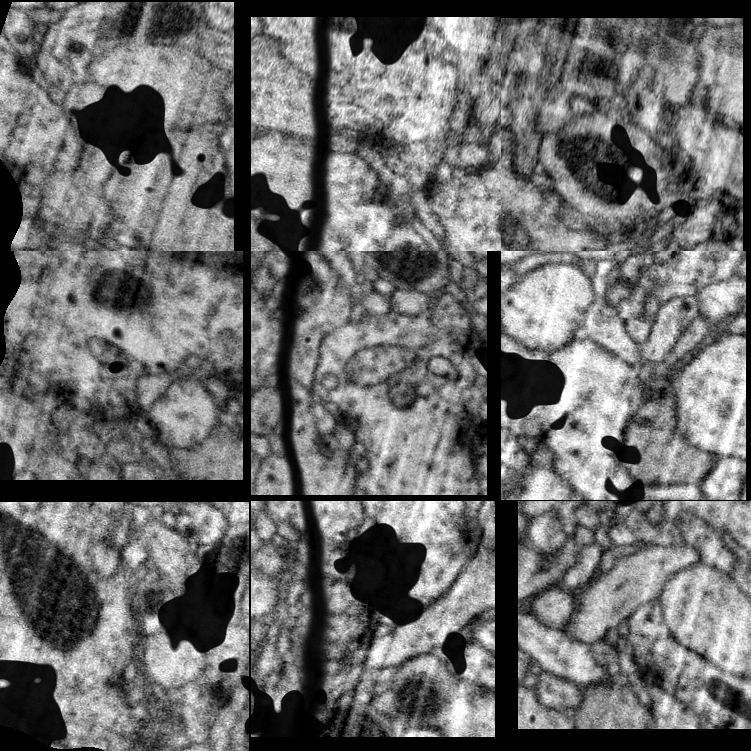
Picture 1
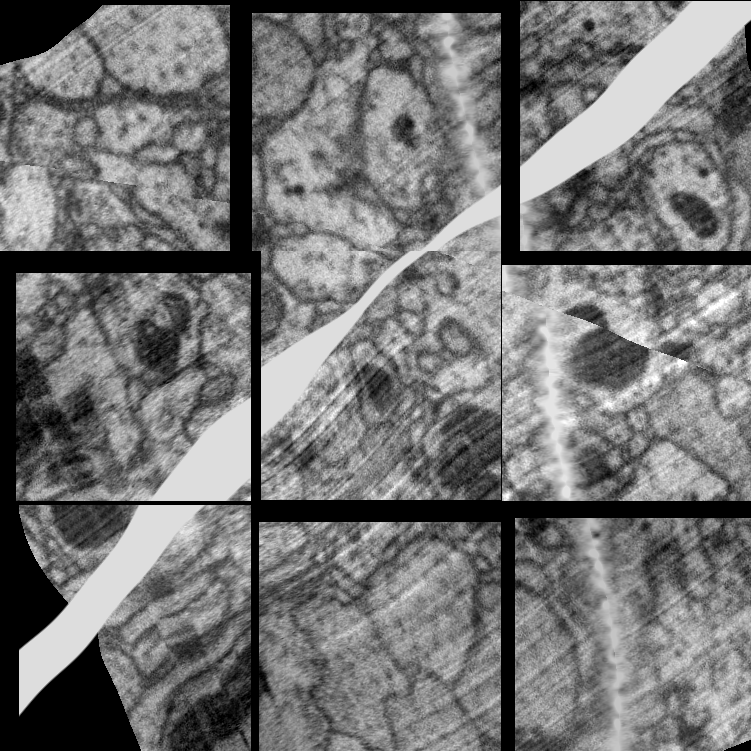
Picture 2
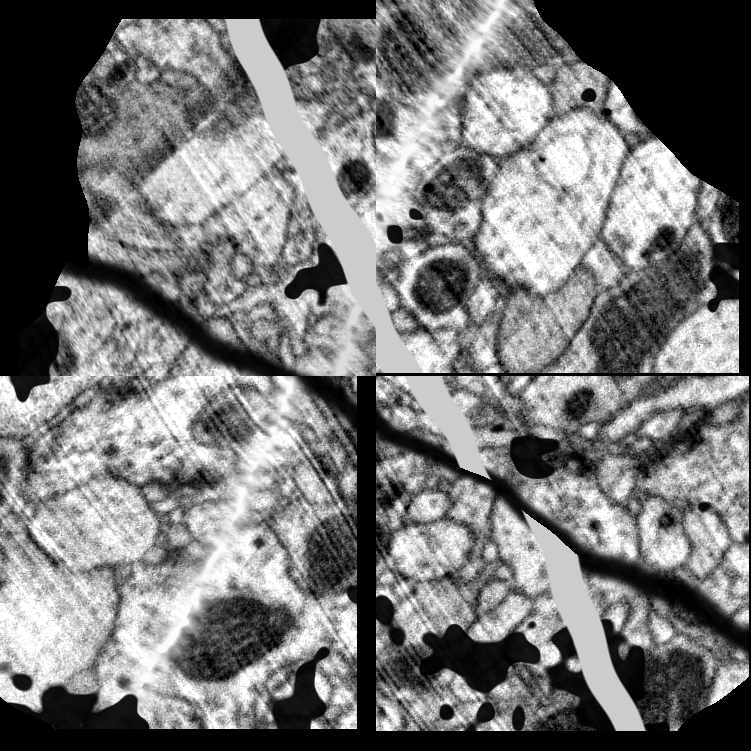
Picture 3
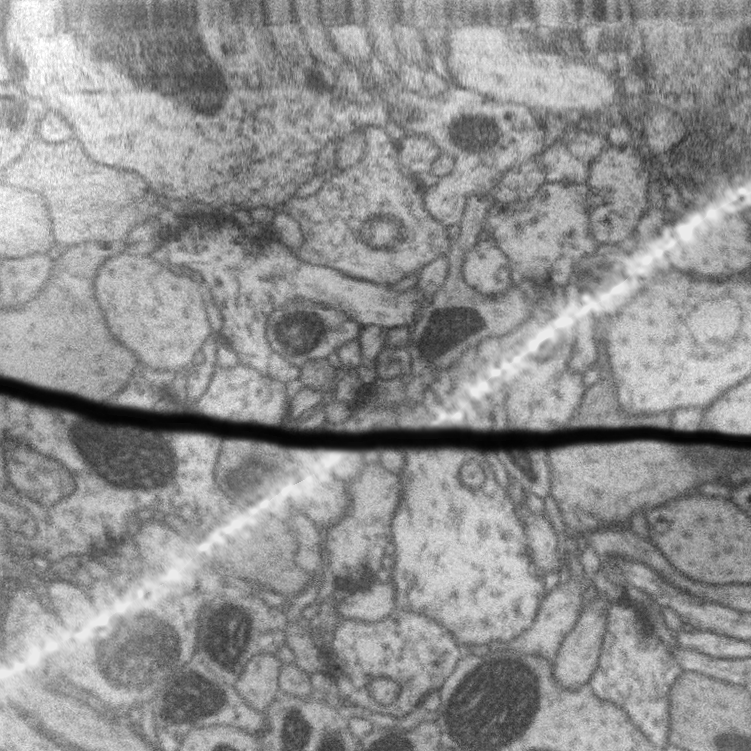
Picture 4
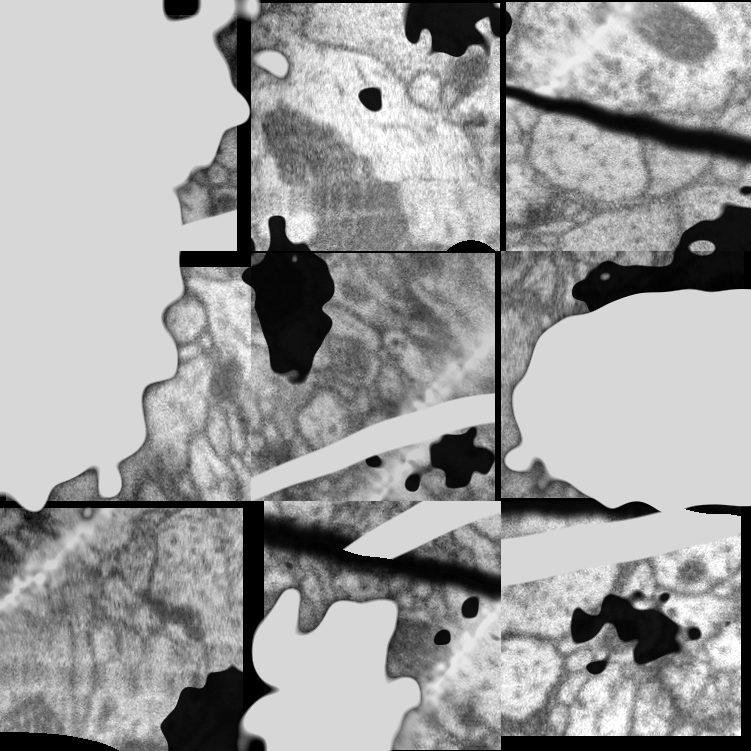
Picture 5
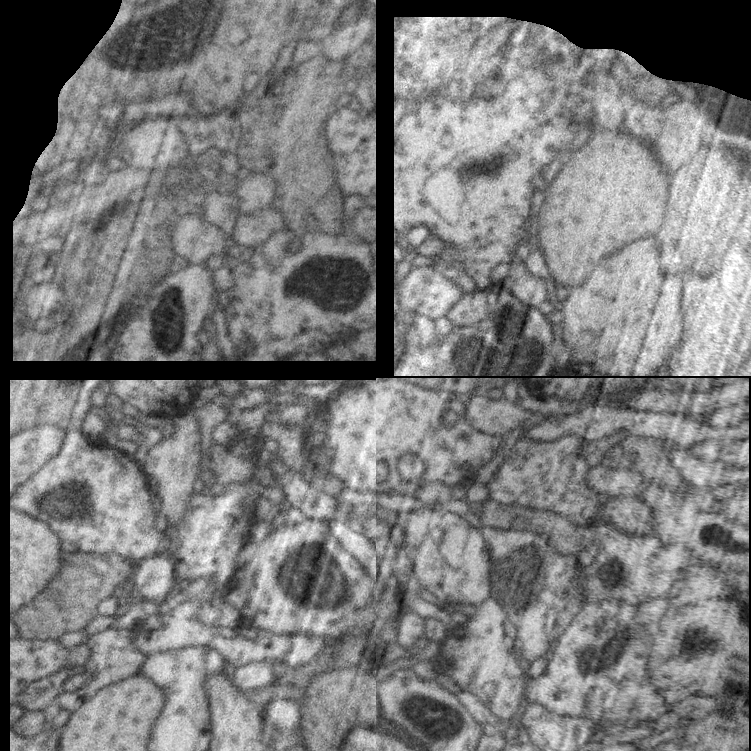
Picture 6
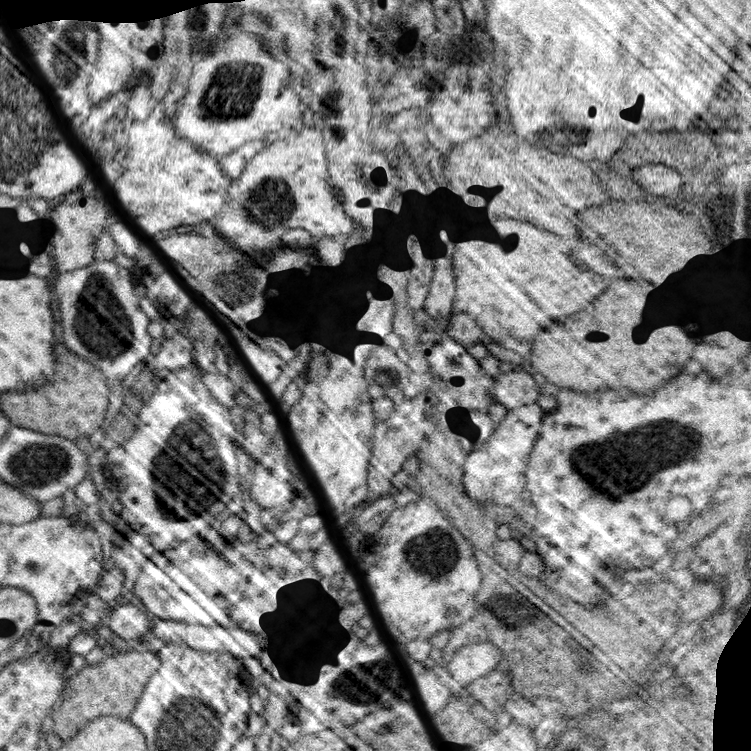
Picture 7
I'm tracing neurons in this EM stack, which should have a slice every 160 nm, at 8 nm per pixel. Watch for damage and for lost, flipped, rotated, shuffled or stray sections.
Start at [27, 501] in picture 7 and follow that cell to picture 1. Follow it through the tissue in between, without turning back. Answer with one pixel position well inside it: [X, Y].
[609, 600]

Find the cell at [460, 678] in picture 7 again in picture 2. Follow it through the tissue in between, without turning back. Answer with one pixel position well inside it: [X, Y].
[734, 393]

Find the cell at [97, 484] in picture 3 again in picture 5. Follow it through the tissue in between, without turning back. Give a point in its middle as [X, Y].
[575, 145]

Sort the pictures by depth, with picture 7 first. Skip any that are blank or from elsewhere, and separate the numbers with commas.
7, 6, 2, 1, 5, 4, 3

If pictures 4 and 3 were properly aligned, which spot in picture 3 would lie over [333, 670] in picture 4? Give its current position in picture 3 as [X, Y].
[530, 672]

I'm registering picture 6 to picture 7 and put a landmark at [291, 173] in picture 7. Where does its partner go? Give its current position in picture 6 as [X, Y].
[637, 566]

